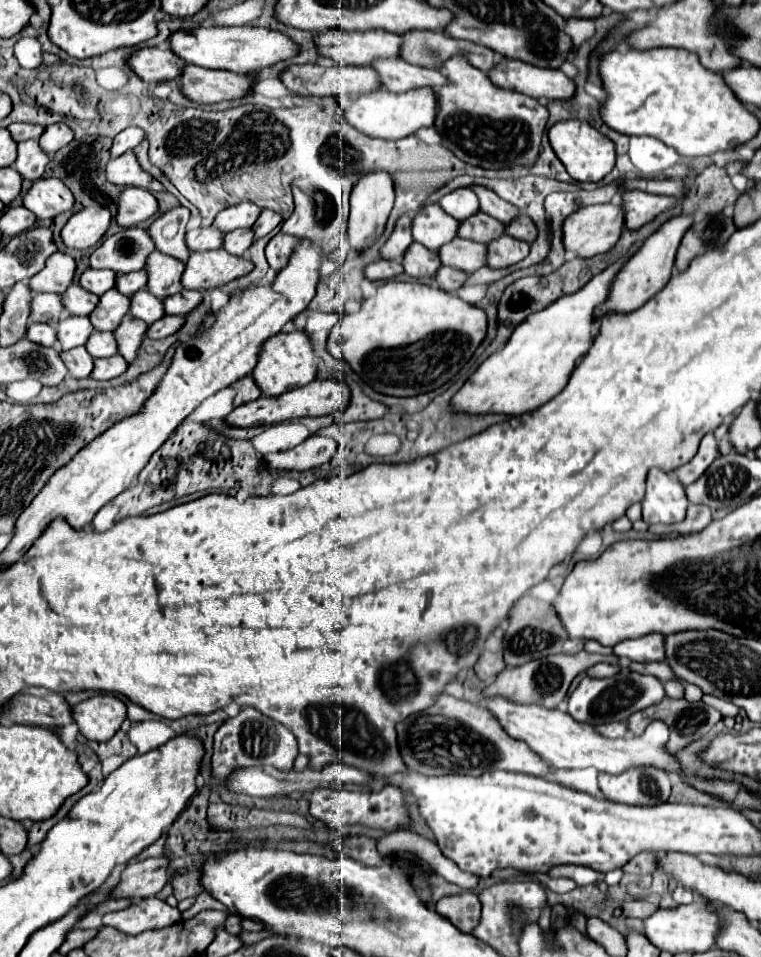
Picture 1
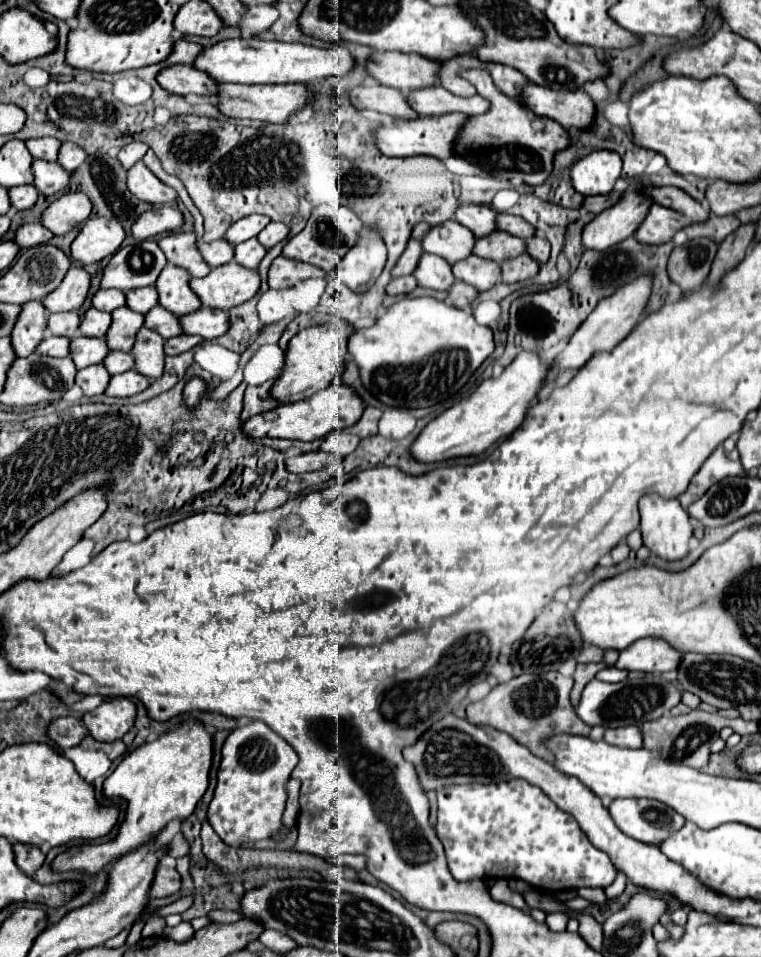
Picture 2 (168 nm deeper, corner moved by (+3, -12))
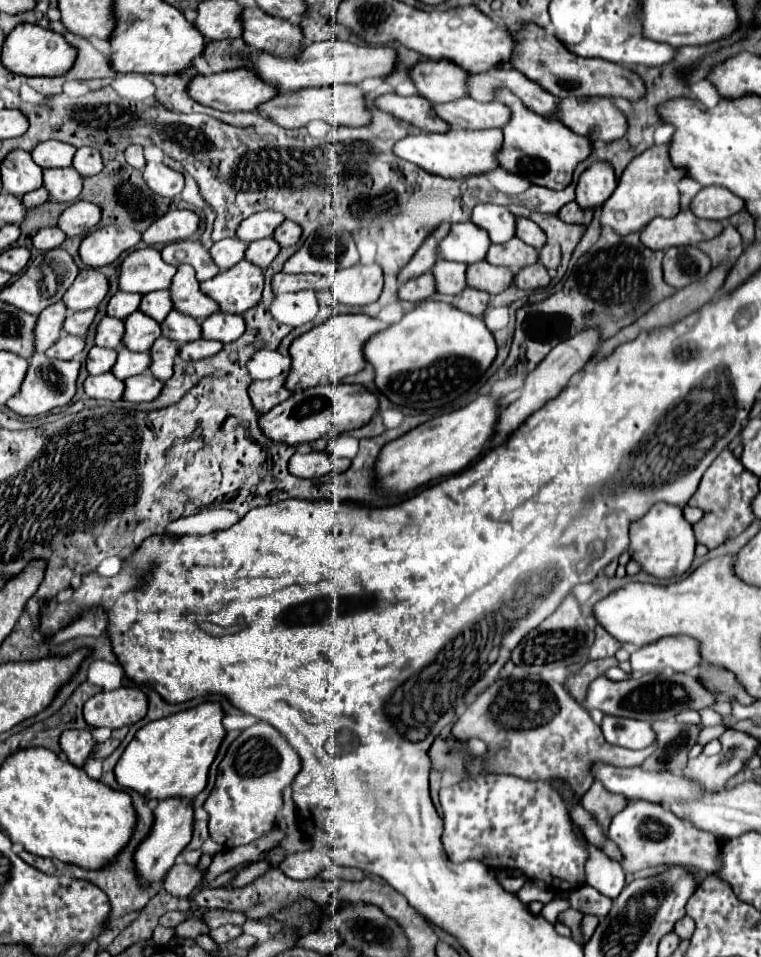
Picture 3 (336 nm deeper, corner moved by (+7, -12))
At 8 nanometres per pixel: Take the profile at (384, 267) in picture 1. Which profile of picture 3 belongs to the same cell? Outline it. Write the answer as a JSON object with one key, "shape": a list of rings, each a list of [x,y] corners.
{"shape":[[[431,273],[419,275],[417,279],[409,279],[399,287],[399,299],[411,303],[419,303],[427,299],[431,293],[435,293],[435,279]]]}

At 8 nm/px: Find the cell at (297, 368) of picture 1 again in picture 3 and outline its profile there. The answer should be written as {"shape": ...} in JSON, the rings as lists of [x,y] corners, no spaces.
{"shape":[[[335,315],[329,321],[295,337],[289,347],[293,363],[291,363],[291,371],[287,375],[285,387],[289,387],[289,391],[299,391],[299,389],[309,389],[317,385],[333,385],[333,383],[340,383],[341,379],[347,375],[359,373],[365,367],[363,343],[373,333],[385,327],[387,327],[385,323],[367,315]]]}

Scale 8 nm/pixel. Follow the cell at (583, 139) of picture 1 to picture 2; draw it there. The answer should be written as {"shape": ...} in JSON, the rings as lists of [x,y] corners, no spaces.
{"shape":[[[595,151],[573,165],[573,187],[581,195],[611,193],[621,175],[621,157],[613,151]]]}

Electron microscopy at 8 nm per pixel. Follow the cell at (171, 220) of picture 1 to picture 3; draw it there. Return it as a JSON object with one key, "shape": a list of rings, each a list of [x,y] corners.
{"shape":[[[187,239],[187,241],[169,243],[169,245],[163,247],[161,257],[169,265],[181,265],[181,263],[191,265],[195,269],[195,275],[197,275],[199,281],[211,279],[211,277],[215,277],[219,273],[217,265],[209,257],[209,251],[205,251],[201,247],[201,243],[197,243],[197,241]]]}

